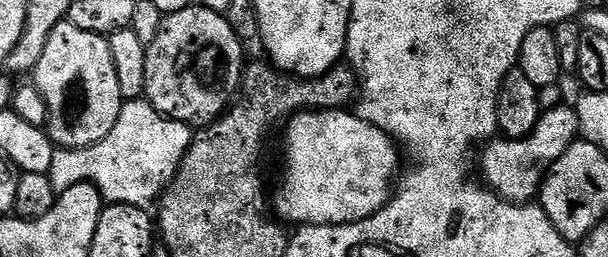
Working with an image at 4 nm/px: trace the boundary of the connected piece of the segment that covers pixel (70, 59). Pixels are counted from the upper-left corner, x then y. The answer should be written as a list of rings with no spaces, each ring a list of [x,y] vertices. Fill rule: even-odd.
[[[67,20],[58,23],[46,40],[46,52],[38,60],[34,77],[48,109],[48,136],[57,147],[81,150],[93,146],[118,124],[126,100],[122,88],[118,88],[118,72],[114,72],[114,56],[110,56],[105,35],[82,32]]]

